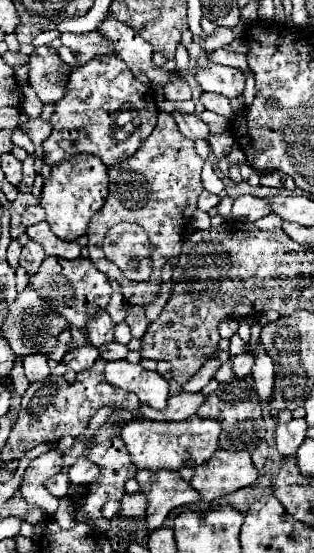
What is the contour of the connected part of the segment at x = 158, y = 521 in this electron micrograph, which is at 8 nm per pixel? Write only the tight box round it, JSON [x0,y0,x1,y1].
[135,470,201,530]

